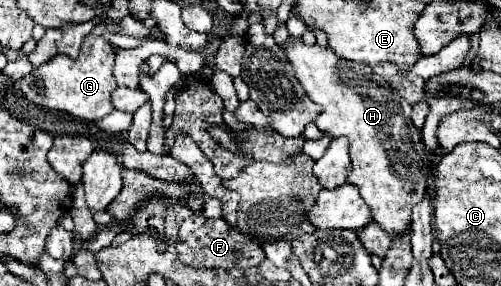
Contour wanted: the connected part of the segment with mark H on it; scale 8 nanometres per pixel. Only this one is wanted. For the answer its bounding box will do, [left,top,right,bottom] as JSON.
[281,40,431,236]

